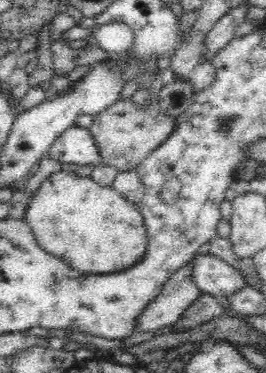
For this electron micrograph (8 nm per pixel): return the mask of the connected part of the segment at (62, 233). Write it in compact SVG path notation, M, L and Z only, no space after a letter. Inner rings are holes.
M58 171L47 178L36 179L38 187L28 196L24 219L39 247L62 258L80 274L119 273L143 261L143 254L147 252L147 229L137 204L129 202L112 185L98 185L90 176L79 176L76 172Z

